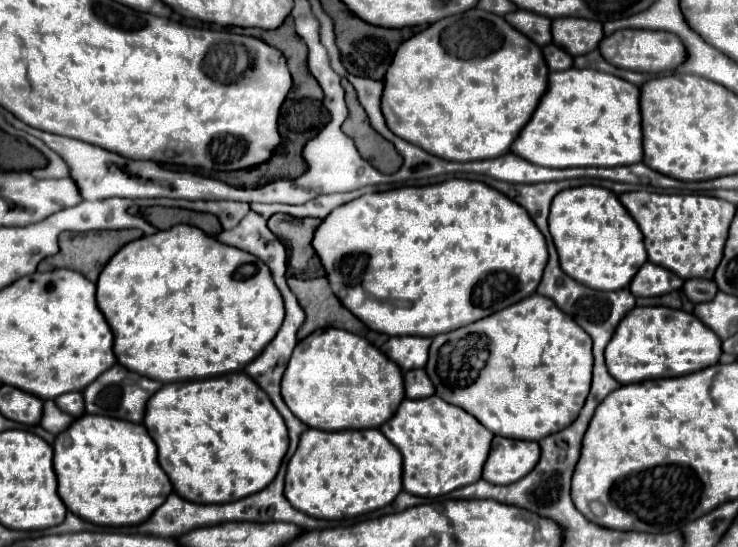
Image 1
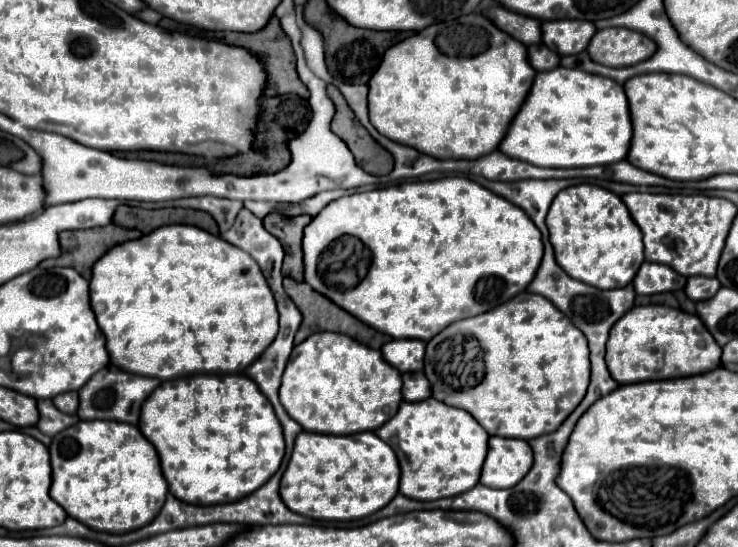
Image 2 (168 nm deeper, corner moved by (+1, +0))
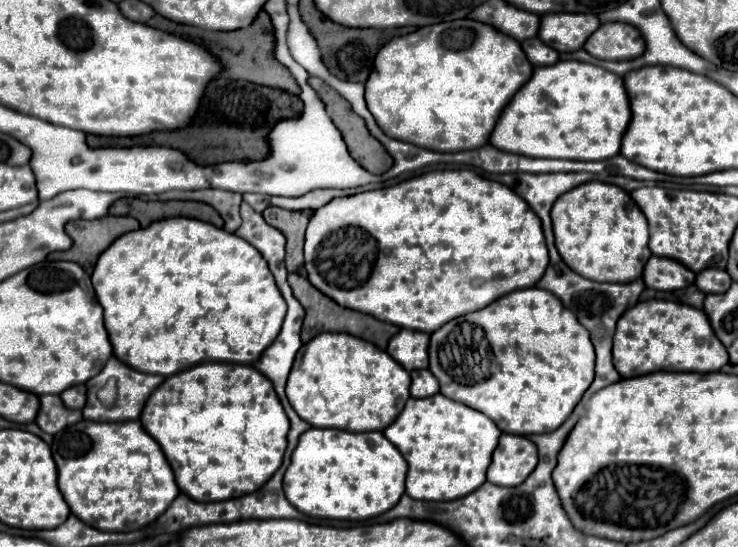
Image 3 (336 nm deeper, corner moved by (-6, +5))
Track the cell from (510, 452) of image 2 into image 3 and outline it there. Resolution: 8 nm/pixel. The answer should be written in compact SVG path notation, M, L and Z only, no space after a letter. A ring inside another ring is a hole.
M504 433L494 449L486 477L494 485L516 487L534 471L536 463L536 445L528 437Z

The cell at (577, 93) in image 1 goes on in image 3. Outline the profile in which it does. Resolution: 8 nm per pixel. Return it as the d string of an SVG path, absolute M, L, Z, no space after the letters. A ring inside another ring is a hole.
M582 61L536 67L532 79L502 111L490 143L502 151L544 159L602 161L620 153L632 111L624 79Z

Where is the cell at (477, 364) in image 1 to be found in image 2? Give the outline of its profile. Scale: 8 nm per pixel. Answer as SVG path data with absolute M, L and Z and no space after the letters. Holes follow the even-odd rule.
M521 292L515 298L507 300L505 304L499 304L499 306L491 308L489 312L483 312L479 316L453 322L445 330L441 330L437 336L433 336L427 342L427 350L425 350L425 376L431 382L433 398L437 398L439 402L445 402L449 406L467 410L487 430L489 436L505 436L505 438L531 440L531 438L537 438L537 436L543 436L543 434L549 434L549 432L557 430L563 424L563 420L583 400L583 396L587 392L587 386L589 386L589 348L587 348L587 340L585 340L583 332L579 328L575 328L573 322L567 320L567 316L563 316L563 312L559 312L549 300L545 300L543 296L531 294L531 292Z

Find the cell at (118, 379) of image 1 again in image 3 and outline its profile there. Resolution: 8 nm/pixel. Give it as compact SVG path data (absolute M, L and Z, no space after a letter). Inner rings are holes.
M110 357L108 363L104 365L104 369L92 377L86 387L88 387L88 401L86 401L86 407L84 407L84 419L92 419L92 421L134 421L140 417L140 411L148 399L148 395L164 381L162 375L152 375L152 373L142 373L142 371L136 371L132 367L128 367L126 363L122 363L120 359L116 357ZM114 377L118 381L118 395L116 395L116 403L112 407L106 407L100 399L98 399L98 389L110 379Z

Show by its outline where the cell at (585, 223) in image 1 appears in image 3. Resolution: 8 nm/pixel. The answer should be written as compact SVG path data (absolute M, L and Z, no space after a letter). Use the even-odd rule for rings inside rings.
M588 181L580 187L570 189L564 193L558 203L552 205L552 225L556 235L556 249L562 259L576 271L592 281L612 281L612 283L628 283L642 275L646 261L650 259L648 249L648 221L640 207L636 207L634 199L620 187L602 183L602 181Z

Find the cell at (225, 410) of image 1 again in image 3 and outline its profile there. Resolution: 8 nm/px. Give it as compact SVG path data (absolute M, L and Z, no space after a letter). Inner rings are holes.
M200 363L168 377L148 397L140 423L160 443L174 471L176 485L196 501L232 499L260 489L278 471L286 451L288 417L270 379L252 365Z

